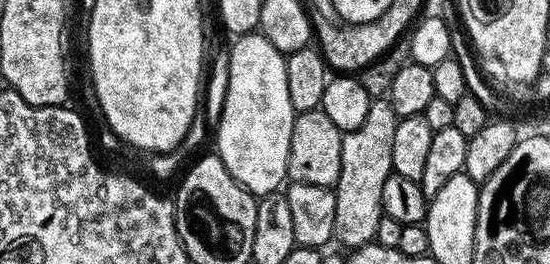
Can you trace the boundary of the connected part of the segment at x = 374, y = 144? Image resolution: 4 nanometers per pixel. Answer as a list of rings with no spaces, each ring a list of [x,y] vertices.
[[[374,97],[367,108],[367,117],[359,128],[348,131],[341,143],[341,171],[335,187],[334,239],[348,248],[365,246],[377,237],[383,200],[383,180],[393,169],[391,164],[391,140],[398,124],[395,108],[388,97]]]

